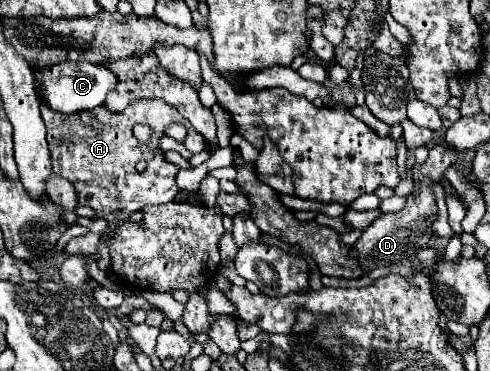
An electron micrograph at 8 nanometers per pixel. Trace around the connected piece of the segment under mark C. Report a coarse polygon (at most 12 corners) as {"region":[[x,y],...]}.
{"region":[[93,63],[35,71],[39,99],[65,115],[103,105],[117,77]]}

